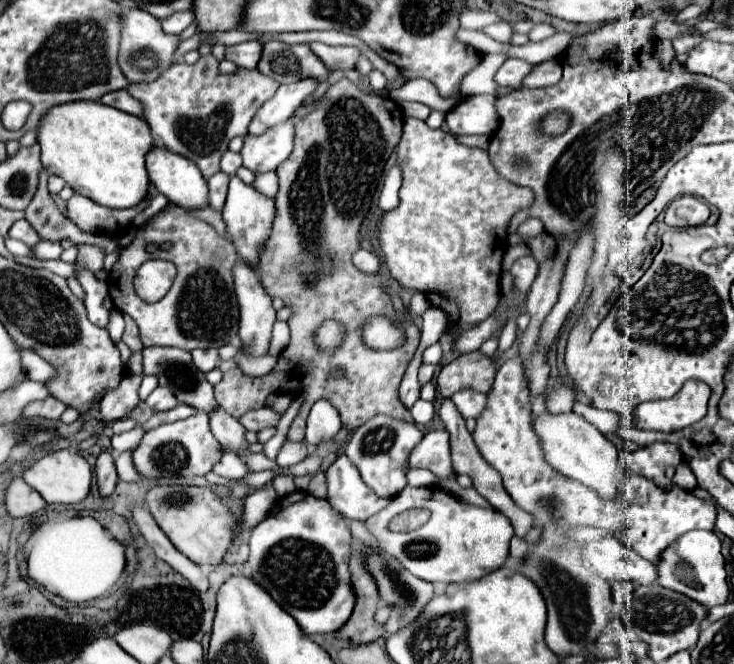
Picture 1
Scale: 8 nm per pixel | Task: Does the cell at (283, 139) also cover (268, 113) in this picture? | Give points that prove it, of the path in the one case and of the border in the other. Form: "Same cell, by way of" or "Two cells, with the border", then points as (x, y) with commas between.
Two cells, with the border (248, 134), (262, 135), (262, 132), (265, 132), (266, 128), (274, 127), (274, 124), (282, 123), (282, 120), (287, 120), (290, 116), (295, 116)

